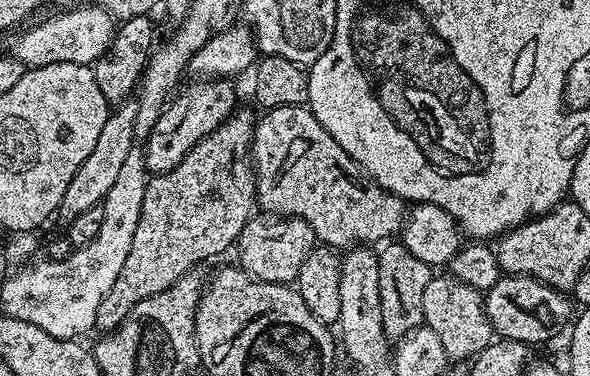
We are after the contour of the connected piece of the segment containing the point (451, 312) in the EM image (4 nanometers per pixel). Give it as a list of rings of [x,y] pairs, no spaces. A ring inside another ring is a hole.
[[[433,276],[429,284],[425,284],[425,296],[421,296],[421,304],[424,323],[439,337],[448,359],[473,360],[492,342],[493,331],[483,307],[483,294],[469,288],[469,284],[450,276]]]

